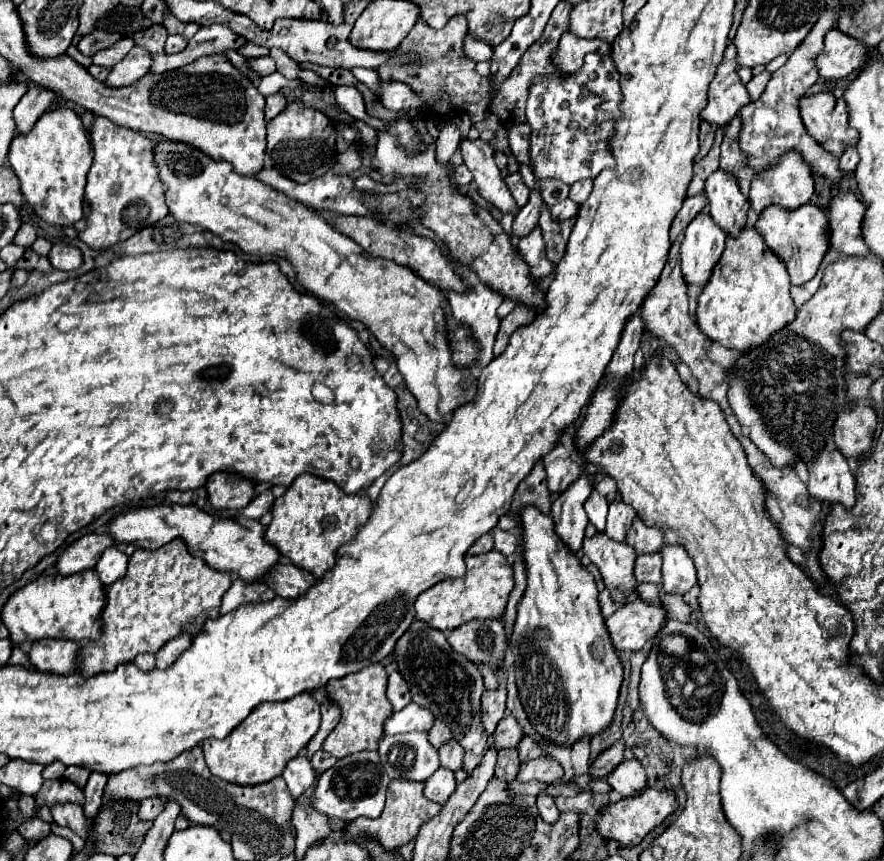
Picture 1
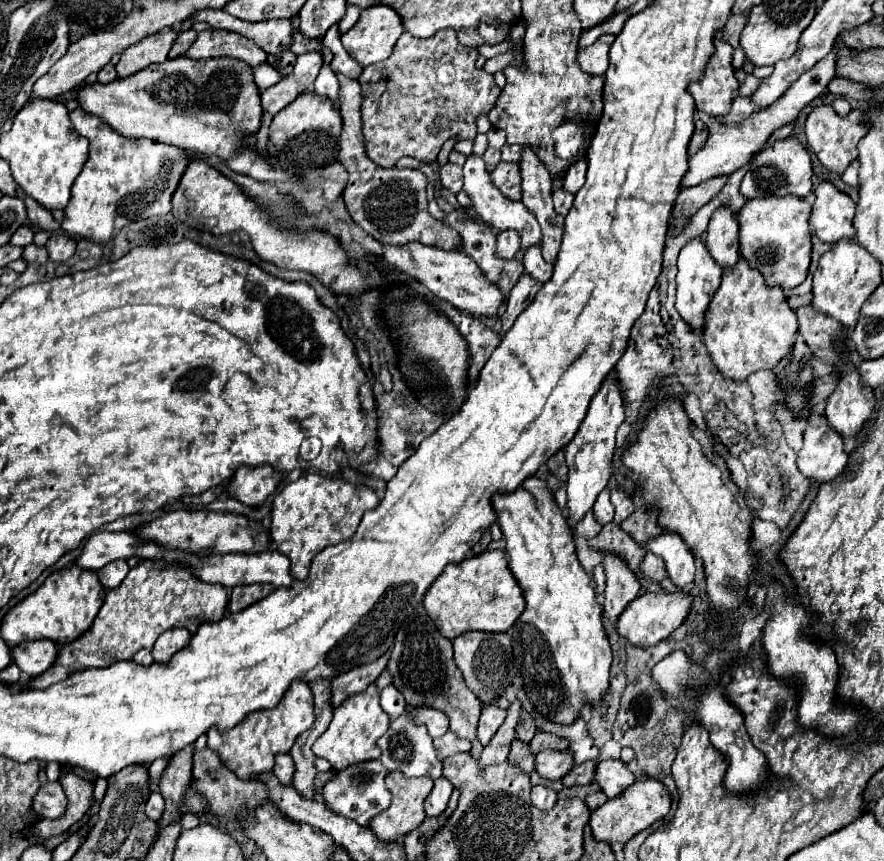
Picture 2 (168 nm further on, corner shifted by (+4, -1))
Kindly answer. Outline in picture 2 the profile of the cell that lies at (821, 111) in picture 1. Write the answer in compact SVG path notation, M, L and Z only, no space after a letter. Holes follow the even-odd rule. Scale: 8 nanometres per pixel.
M821 104L821 106L815 106L813 112L807 116L805 134L807 134L807 144L817 154L819 162L833 172L843 174L849 162L857 158L857 144L867 134L867 126L863 124L861 110L851 110L847 116L839 116L831 106Z

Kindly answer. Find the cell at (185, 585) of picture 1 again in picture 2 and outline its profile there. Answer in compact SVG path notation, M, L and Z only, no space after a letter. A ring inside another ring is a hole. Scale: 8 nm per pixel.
M141 560L129 570L119 588L107 592L99 616L95 618L95 628L91 626L79 640L61 646L55 664L37 676L31 688L47 688L79 670L111 666L115 660L131 660L139 648L151 650L155 640L175 626L183 626L195 634L199 624L221 620L225 616L225 606L227 590L221 584L201 582L187 566L177 562L157 568L153 560Z

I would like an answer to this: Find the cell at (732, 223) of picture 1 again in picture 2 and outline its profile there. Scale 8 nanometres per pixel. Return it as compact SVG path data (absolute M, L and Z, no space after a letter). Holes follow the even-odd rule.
M727 204L719 206L713 212L705 242L711 256L721 268L733 266L739 260L739 222L735 212Z

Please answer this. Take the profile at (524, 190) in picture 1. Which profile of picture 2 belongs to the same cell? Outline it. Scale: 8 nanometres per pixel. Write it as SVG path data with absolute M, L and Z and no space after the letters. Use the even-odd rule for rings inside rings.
M499 162L497 168L491 172L491 178L493 178L493 184L509 200L521 200L521 174L519 174L519 164Z

